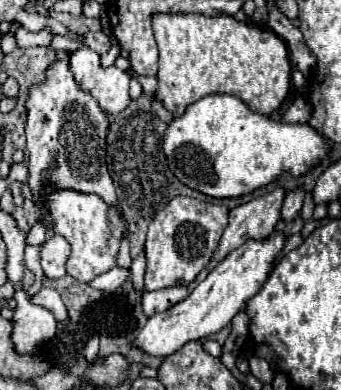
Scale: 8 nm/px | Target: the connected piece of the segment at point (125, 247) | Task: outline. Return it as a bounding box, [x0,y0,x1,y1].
[117,228,131,268]

